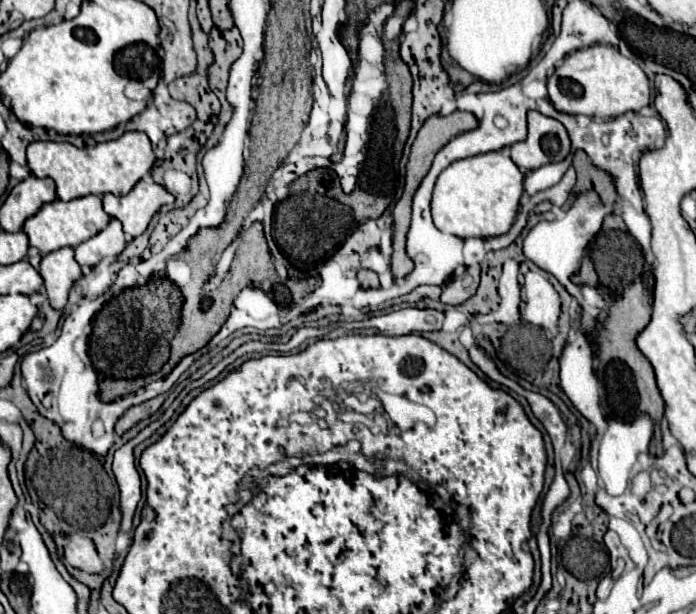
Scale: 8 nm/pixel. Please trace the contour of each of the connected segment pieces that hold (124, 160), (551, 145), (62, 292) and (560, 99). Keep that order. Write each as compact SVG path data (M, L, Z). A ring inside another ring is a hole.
M124 132L116 140L108 140L108 142L96 144L96 146L84 146L84 148L76 148L68 142L32 142L26 150L26 156L28 156L28 166L34 176L52 178L56 182L56 194L60 200L74 200L74 198L82 198L88 194L104 196L106 192L112 192L114 196L126 196L134 188L134 184L144 174L150 172L150 168L156 160L150 140L144 132Z
M528 112L528 138L510 146L512 162L522 170L534 170L548 162L558 162L566 156L562 124L540 112Z
M60 248L42 256L40 276L44 278L44 288L50 300L50 306L60 310L68 300L70 286L82 276L78 262L74 260L72 248Z
M594 44L584 50L576 50L564 58L564 64L554 70L548 78L548 96L558 112L566 114L586 114L592 118L616 118L626 112L638 112L650 102L650 82L644 70L638 66L634 58L622 56L618 48Z

